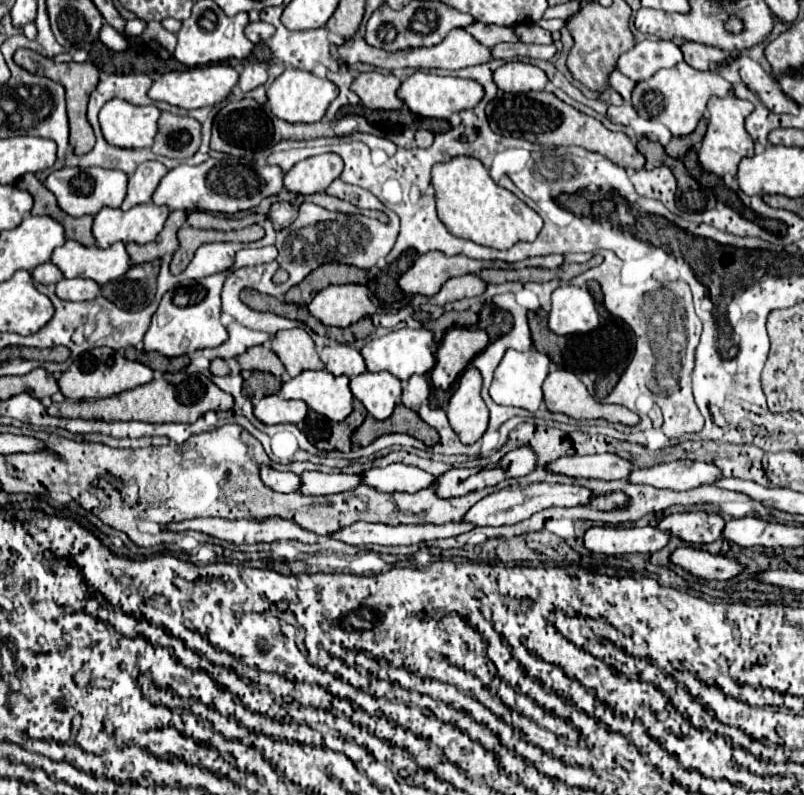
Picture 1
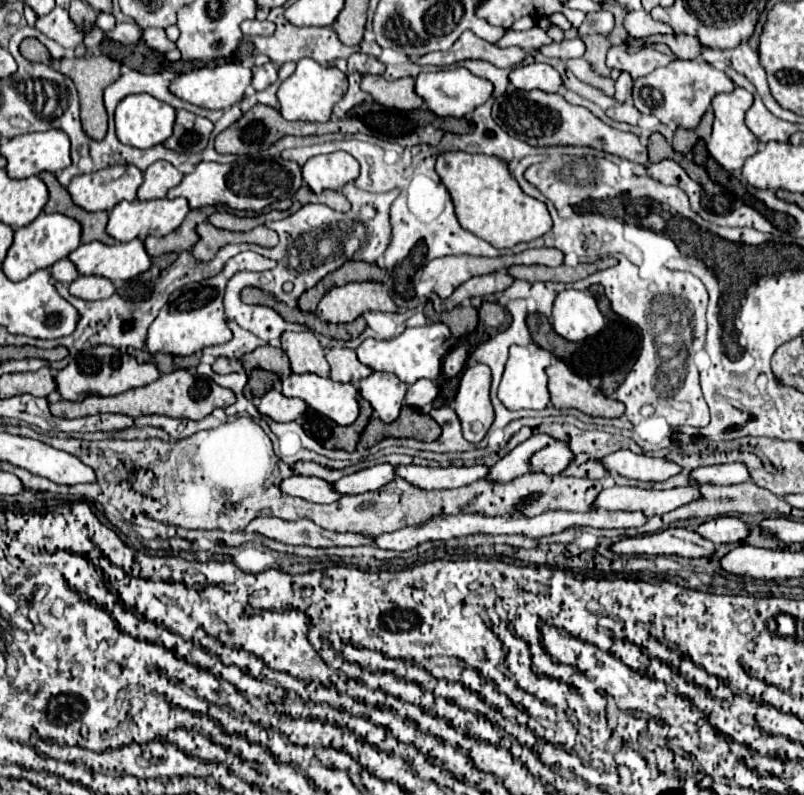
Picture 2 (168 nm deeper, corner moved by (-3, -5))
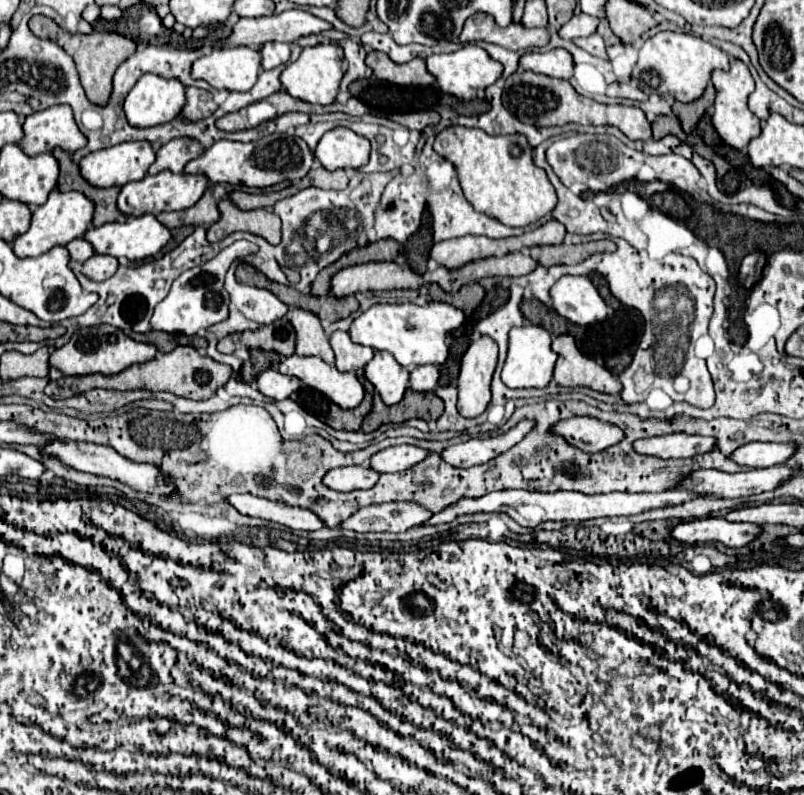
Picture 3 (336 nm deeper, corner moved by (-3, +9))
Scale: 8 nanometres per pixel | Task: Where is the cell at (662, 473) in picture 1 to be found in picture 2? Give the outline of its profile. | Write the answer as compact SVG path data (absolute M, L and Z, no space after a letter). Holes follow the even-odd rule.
M727 464L727 466L707 466L707 468L697 468L689 474L691 480L697 484L719 484L719 486L729 486L729 484L739 484L747 482L747 470L741 464Z

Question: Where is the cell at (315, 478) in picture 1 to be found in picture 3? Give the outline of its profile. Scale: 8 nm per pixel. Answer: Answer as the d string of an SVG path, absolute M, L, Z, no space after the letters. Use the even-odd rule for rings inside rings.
M401 444L385 448L371 458L371 468L377 472L401 472L413 468L429 456L429 450L423 450L413 444Z

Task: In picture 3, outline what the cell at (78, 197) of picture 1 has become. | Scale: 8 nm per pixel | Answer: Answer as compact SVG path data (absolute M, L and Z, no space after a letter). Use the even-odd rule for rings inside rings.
M135 140L91 152L79 162L79 168L89 184L97 188L109 188L143 180L153 162L153 146L147 140Z

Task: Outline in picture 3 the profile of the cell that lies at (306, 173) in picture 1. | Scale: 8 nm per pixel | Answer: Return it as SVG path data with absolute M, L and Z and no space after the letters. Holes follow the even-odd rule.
M335 128L321 138L315 158L327 170L361 168L369 162L369 152L371 144L365 136L359 136L349 128Z

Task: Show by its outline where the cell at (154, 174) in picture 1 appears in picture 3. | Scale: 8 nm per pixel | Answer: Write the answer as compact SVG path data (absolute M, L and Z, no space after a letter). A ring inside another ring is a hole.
M175 138L175 140L163 144L157 150L157 160L151 164L149 174L159 174L163 170L171 170L177 174L183 172L185 164L195 158L195 154L189 150L191 144L193 144L191 138Z

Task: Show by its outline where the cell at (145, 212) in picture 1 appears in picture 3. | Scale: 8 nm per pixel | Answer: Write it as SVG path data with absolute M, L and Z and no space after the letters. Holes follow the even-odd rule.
M163 170L155 176L145 176L139 182L129 182L121 188L119 194L119 210L127 216L143 216L143 214L159 214L159 212L173 212L173 210L185 210L193 206L207 190L209 180L203 174L173 174L169 170Z

